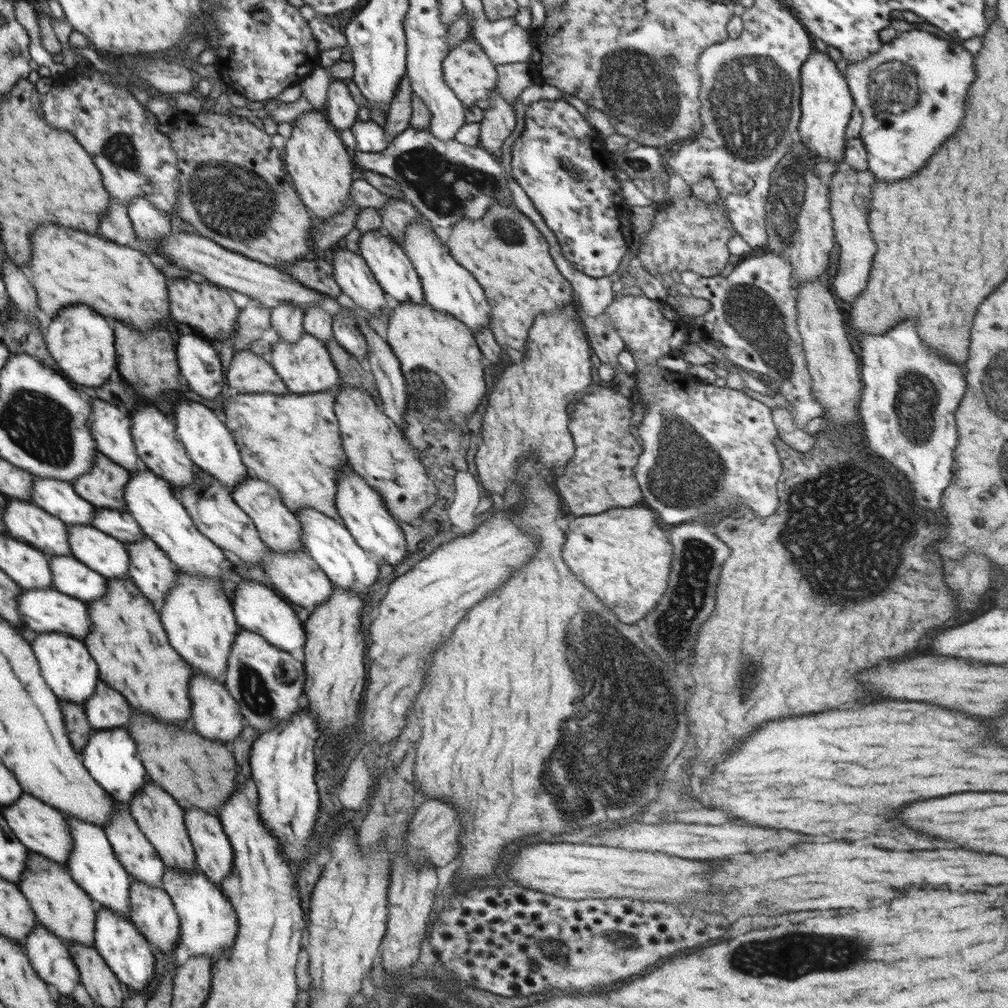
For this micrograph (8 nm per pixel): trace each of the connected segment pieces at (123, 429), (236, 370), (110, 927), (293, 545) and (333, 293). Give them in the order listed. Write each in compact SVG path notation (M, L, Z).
M87 391L84 392L83 398L87 399L91 405L90 415L90 435L95 436L96 442L99 444L99 453L104 454L106 458L112 459L114 462L123 466L128 472L142 469L142 460L136 453L136 446L132 439L132 420L130 415L121 407L110 404L105 400L88 396Z
M249 350L233 354L227 375L230 389L237 393L283 395L289 390L267 357L256 355Z
M97 907L97 911L95 949L103 955L104 960L117 977L120 977L121 981L130 989L138 988L135 991L139 993L154 978L152 974L154 972L154 954L148 948L147 938L144 938L144 934L135 926L130 917L116 914L116 911L108 910L108 907Z
M248 474L246 480L240 486L234 488L234 499L239 506L243 508L252 518L255 526L258 528L260 538L263 539L267 548L278 554L290 554L298 552L300 549L305 550L301 541L301 524L297 516L282 502L278 490L262 482L258 477Z
M324 258L295 260L279 268L304 286L336 299L341 293L339 284L333 277L333 266Z

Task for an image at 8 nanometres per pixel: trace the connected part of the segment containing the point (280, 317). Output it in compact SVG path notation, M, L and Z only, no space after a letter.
M280 303L271 309L271 328L289 343L299 341L303 329L304 308L294 303Z

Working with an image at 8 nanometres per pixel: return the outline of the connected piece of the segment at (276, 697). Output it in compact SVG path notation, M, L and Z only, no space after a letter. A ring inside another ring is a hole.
M238 630L227 658L225 684L239 703L244 718L260 734L287 721L301 706L305 666L289 652L269 643L254 631Z

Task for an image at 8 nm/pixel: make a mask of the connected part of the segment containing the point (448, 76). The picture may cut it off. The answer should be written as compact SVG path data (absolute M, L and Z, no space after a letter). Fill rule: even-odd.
M469 39L449 50L443 60L443 78L446 86L470 107L496 90L498 74L484 49Z

